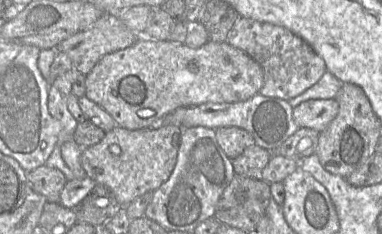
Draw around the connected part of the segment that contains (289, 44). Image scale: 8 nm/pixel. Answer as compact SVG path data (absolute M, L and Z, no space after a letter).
M240 16L229 32L227 42L245 51L261 65L264 74L264 84L258 94L263 96L277 97L288 101L315 85L327 71L324 60L308 43L285 27L276 24Z

